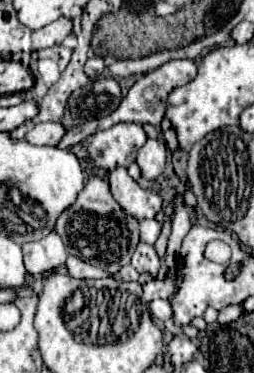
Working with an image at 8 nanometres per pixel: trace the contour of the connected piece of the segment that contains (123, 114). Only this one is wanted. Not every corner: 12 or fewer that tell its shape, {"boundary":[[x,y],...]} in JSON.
{"boundary":[[175,59],[129,89],[119,109],[71,129],[59,147],[121,121],[159,125],[167,97],[197,75],[191,59]]}

